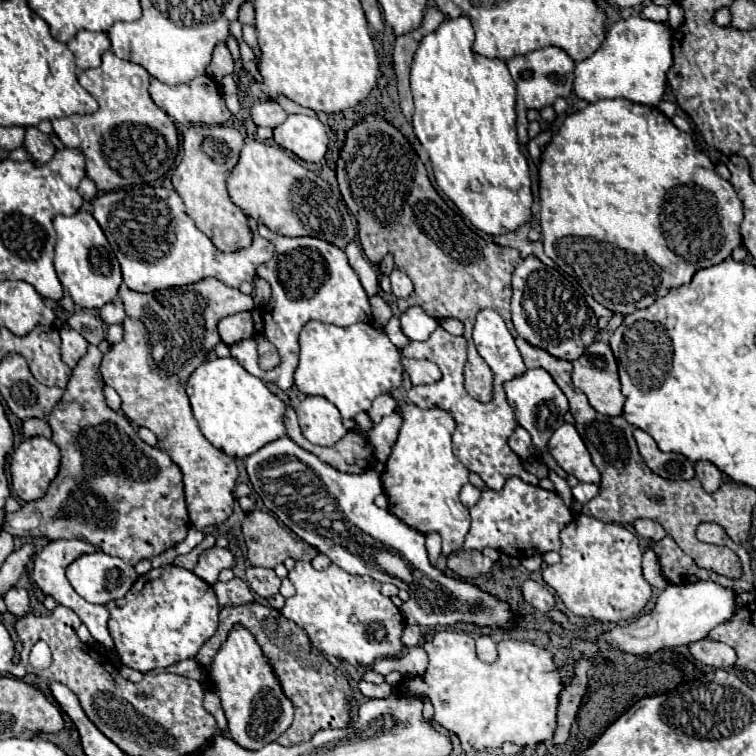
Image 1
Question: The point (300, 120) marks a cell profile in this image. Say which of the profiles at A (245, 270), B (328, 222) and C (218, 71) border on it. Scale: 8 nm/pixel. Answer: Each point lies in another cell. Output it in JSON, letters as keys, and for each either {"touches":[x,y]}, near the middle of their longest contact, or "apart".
{"A":"apart","B":{"touches":[290,153]},"C":"apart"}

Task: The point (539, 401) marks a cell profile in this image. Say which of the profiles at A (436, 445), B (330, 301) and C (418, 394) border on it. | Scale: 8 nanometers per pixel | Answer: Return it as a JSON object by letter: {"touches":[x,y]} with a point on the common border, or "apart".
{"A":"apart","B":"apart","C":{"touches":[507,400]}}

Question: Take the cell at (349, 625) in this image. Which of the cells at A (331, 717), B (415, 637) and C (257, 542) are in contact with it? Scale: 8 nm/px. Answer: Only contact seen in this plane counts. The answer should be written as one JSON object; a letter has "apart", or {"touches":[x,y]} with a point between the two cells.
{"A":{"touches":[303,631]},"B":{"touches":[401,636]},"C":{"touches":[304,561]}}

